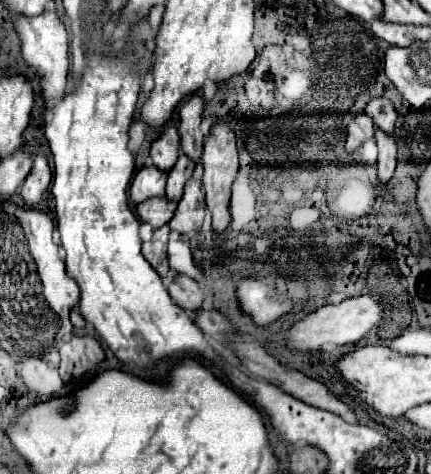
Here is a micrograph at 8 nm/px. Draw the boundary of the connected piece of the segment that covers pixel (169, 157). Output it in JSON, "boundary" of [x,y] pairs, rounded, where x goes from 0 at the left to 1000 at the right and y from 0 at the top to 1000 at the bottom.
{"boundary":[[[392,268],[378,276],[378,285],[364,297],[355,297],[350,335],[374,361],[392,365],[411,331],[415,331],[415,285],[406,268]]]}

